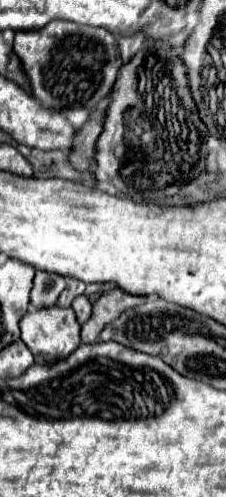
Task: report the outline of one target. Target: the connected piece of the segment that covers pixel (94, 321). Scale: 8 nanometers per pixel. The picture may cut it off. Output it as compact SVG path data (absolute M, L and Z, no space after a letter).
M117 287L111 291L105 291L95 303L93 303L93 313L89 317L89 321L85 321L81 325L81 339L83 343L95 343L99 339L99 333L113 323L125 309L135 307L135 297L127 295L127 293L119 293Z

